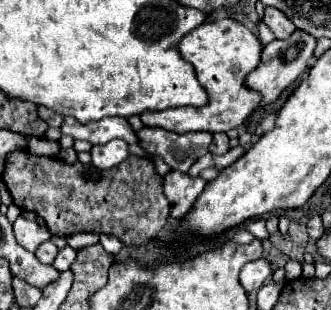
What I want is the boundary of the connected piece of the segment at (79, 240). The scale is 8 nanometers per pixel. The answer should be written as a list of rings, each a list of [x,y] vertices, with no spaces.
[[[78,233],[74,237],[66,237],[66,241],[68,241],[70,247],[74,247],[78,251],[78,249],[84,249],[88,245],[94,245],[98,241],[98,235],[94,235],[94,233]]]

